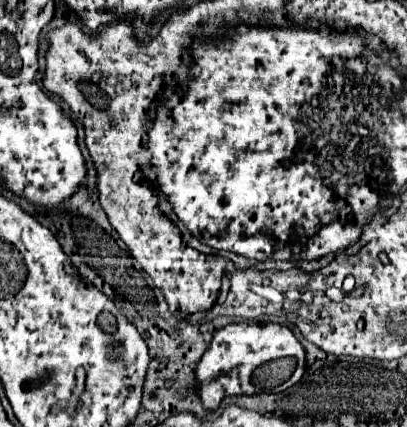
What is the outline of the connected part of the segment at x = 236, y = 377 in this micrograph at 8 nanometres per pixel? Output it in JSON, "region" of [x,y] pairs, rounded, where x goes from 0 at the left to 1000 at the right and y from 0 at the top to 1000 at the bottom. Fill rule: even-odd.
{"region":[[[565,759],[526,782],[521,806],[501,824],[496,843],[482,857],[486,913],[501,951],[511,960],[536,956],[550,927],[570,923],[634,923],[634,918],[693,918],[722,904],[752,871],[752,820],[727,796],[722,778],[688,759]],[[698,834],[722,834],[732,857],[708,890],[683,890],[673,867],[673,843],[693,843]]]}

